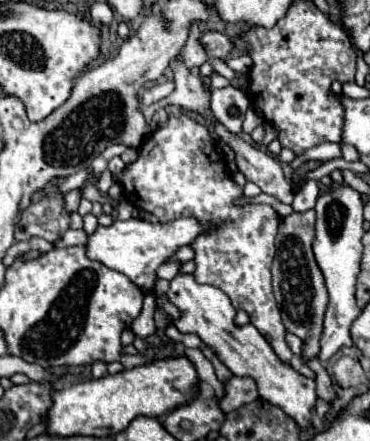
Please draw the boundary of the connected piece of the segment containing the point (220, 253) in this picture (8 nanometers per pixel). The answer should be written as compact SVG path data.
M184 111L178 115L168 115L168 123L150 133L150 137L142 143L138 151L138 159L126 165L120 173L116 173L114 181L124 189L124 195L132 205L156 215L160 223L170 223L182 217L194 217L206 225L208 233L198 235L190 245L194 249L194 263L196 263L194 279L198 283L206 283L206 285L214 285L222 289L230 297L236 309L244 309L250 315L250 323L272 345L276 355L284 363L288 363L292 353L284 341L286 329L282 325L280 309L276 305L276 299L272 295L272 285L270 285L270 265L276 251L274 237L278 231L280 215L270 205L258 205L258 203L238 205L236 203L240 197L244 197L242 187L226 173L226 165L216 149L216 141L212 137L210 127L198 123Z

